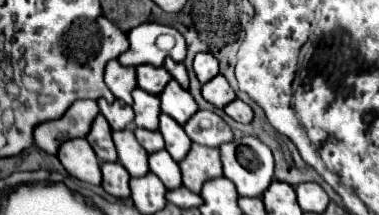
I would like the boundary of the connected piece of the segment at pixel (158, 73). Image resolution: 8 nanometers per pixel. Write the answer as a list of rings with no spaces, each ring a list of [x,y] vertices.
[[[139,65],[137,67],[137,85],[153,95],[159,95],[169,83],[171,75],[163,67],[153,67],[153,65]]]

